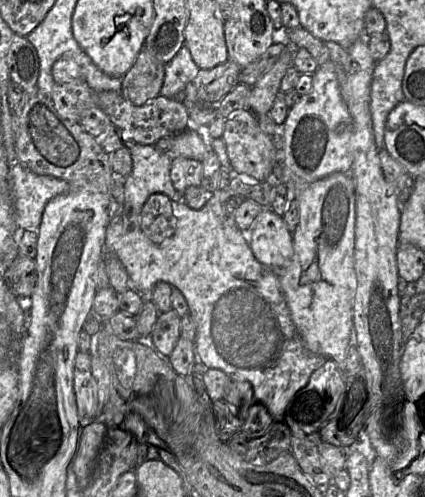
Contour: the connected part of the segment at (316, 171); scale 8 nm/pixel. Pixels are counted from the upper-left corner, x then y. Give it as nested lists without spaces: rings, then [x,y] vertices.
[[[330,60],[312,74],[312,88],[288,110],[283,123],[283,163],[292,174],[311,183],[334,173],[350,173],[352,118],[344,102],[334,63]]]

